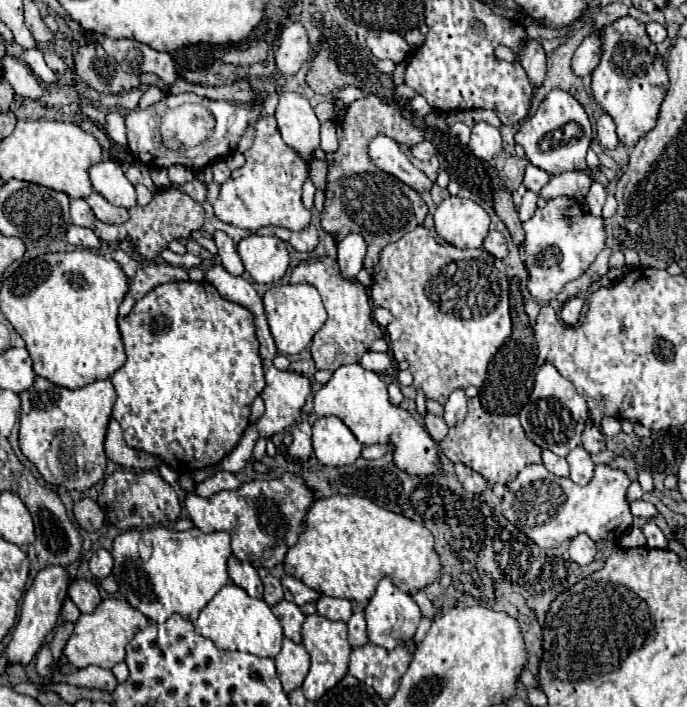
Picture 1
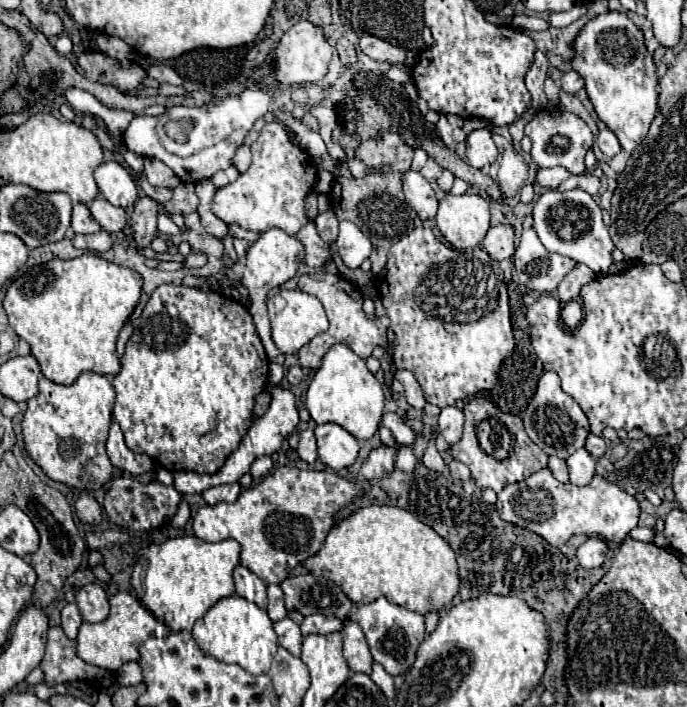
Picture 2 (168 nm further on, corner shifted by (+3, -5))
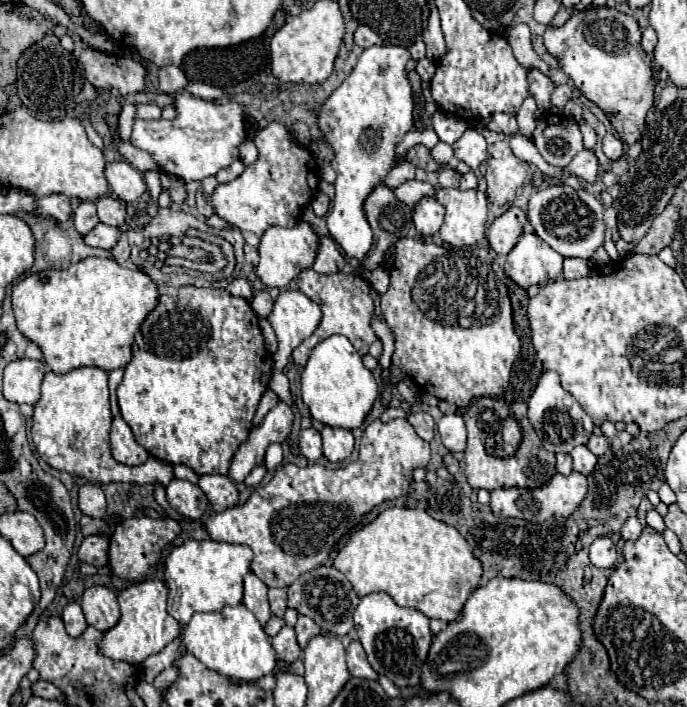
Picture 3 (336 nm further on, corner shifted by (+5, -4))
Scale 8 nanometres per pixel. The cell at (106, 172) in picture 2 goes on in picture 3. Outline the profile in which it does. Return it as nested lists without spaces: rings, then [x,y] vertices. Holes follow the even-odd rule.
[[[124,160],[112,162],[106,166],[106,180],[108,180],[112,192],[122,202],[134,202],[146,192],[146,184],[144,184],[142,174]]]

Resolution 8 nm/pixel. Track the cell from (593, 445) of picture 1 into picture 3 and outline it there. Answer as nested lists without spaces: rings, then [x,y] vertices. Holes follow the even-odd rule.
[[[592,434],[592,438],[590,438],[590,442],[588,442],[588,448],[596,454],[596,456],[602,456],[606,450],[608,450],[608,446],[610,446],[610,442],[608,442],[608,438],[604,436],[604,434]]]

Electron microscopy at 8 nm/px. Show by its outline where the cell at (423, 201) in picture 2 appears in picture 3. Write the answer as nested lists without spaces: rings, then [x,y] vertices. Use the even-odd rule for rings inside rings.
[[[422,198],[414,208],[414,226],[418,236],[430,238],[434,236],[444,222],[444,206],[436,202],[436,198]]]

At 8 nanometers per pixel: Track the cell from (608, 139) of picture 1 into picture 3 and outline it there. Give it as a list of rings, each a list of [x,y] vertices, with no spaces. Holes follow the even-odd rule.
[[[606,134],[604,136],[604,140],[602,140],[602,144],[604,144],[604,154],[614,162],[614,160],[618,160],[622,154],[624,154],[624,148],[622,148],[622,142],[620,142],[620,138],[616,138],[614,134]]]

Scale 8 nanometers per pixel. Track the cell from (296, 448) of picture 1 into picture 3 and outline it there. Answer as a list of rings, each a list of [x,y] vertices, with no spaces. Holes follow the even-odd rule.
[[[316,428],[300,430],[300,442],[298,444],[300,444],[302,454],[310,462],[316,462],[322,456],[322,438],[320,438],[320,432]]]

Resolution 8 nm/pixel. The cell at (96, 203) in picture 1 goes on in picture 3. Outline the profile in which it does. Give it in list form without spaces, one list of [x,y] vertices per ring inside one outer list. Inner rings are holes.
[[[102,196],[96,200],[98,218],[108,226],[122,226],[126,220],[126,204],[114,196]]]

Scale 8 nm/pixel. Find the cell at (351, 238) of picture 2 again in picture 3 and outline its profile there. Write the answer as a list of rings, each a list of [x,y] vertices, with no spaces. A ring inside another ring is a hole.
[[[374,44],[366,48],[350,76],[318,108],[318,128],[334,152],[330,164],[338,174],[334,182],[336,198],[326,222],[330,236],[350,258],[362,260],[372,246],[364,200],[394,168],[396,146],[414,126],[414,98],[406,70],[410,58],[408,48],[402,46]]]

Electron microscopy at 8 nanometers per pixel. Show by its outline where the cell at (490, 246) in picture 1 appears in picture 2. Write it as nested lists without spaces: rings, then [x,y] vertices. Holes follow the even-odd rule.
[[[510,225],[490,227],[482,241],[482,247],[494,261],[510,259],[514,255],[514,229]]]

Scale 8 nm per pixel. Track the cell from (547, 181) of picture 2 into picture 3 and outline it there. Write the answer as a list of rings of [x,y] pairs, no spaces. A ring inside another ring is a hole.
[[[582,150],[576,154],[576,158],[568,164],[568,168],[564,168],[566,172],[578,176],[580,180],[592,184],[598,176],[598,158],[594,154],[594,150]]]

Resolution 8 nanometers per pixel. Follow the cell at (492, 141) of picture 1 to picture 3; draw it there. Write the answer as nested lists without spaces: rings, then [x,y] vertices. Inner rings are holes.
[[[468,128],[462,134],[462,138],[452,144],[452,148],[454,148],[454,156],[466,162],[472,170],[476,170],[488,158],[488,144],[484,136],[474,128]]]

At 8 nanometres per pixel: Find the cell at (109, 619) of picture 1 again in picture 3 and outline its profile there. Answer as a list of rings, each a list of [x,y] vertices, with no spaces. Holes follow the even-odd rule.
[[[146,580],[124,588],[118,594],[122,618],[114,628],[110,628],[104,634],[100,642],[100,652],[112,660],[126,660],[138,666],[148,656],[158,654],[166,644],[178,638],[180,624],[166,612],[166,596],[168,596],[168,586],[162,580]]]

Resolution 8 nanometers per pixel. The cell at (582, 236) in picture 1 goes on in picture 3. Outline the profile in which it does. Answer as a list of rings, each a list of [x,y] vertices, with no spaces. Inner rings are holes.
[[[522,234],[506,258],[504,272],[520,288],[530,288],[532,284],[542,286],[562,274],[562,260],[564,258],[536,234]]]

